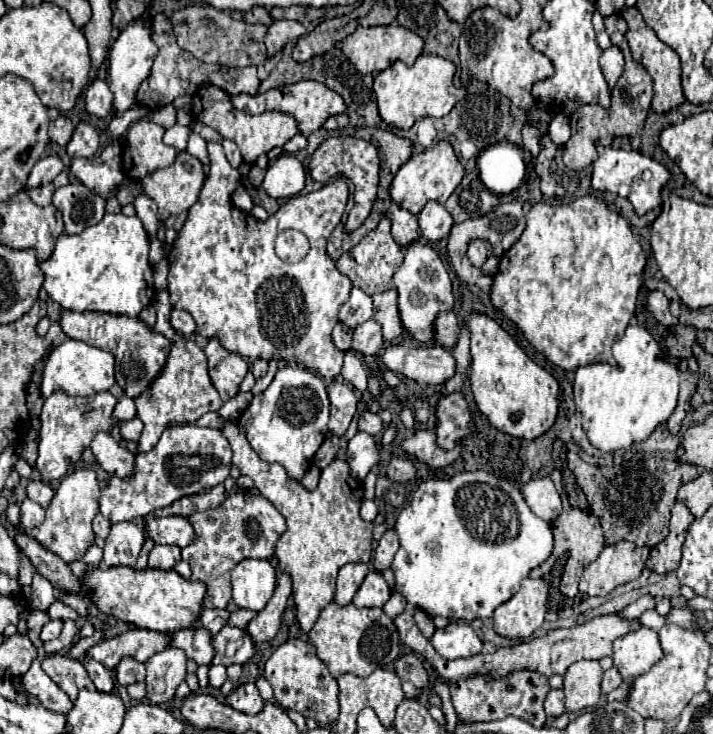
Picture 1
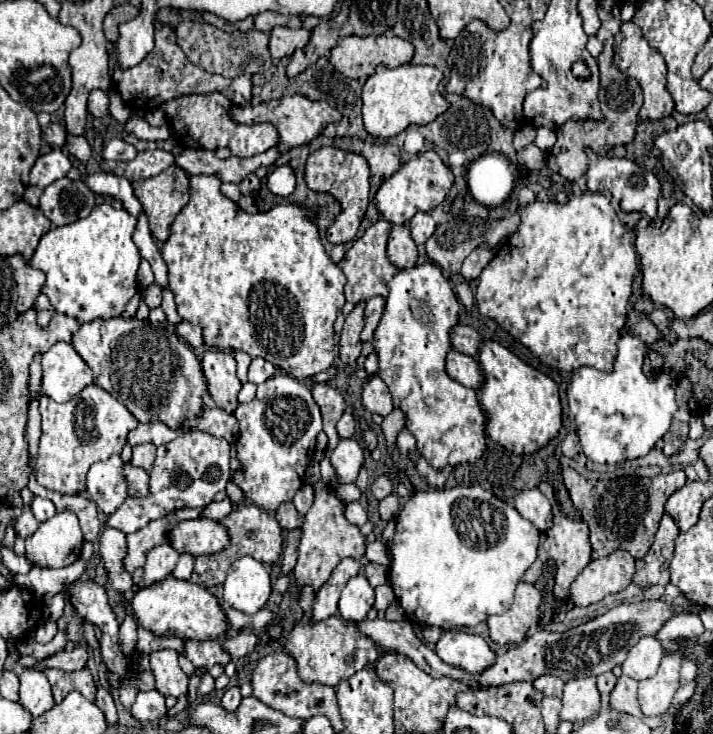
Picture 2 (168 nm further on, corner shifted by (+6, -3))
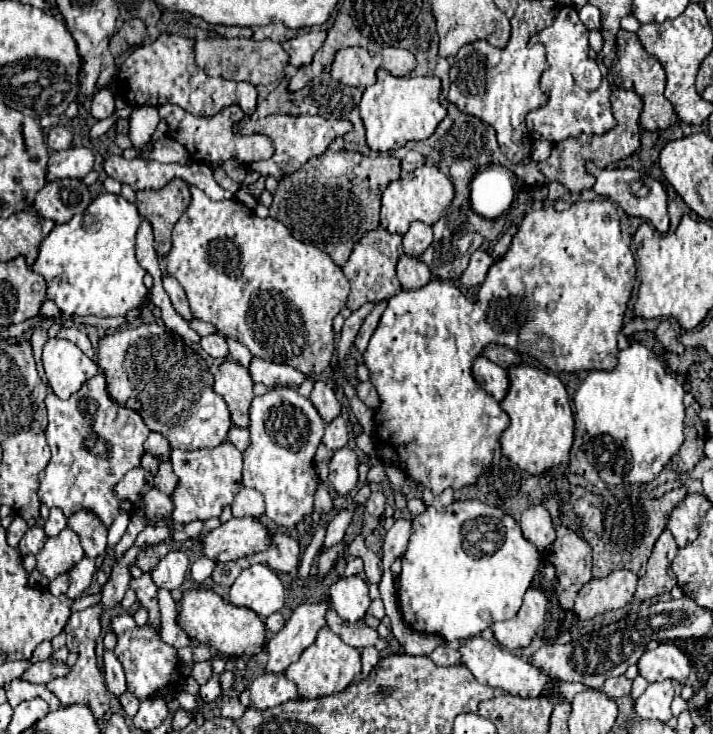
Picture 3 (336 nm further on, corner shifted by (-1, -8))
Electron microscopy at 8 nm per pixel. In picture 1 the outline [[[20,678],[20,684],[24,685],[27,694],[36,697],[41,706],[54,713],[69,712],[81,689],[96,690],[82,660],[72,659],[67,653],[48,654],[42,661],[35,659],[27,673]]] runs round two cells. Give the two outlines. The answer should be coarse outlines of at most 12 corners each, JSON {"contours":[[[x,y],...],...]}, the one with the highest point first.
{"contours":[[[48,654],[41,667],[71,702],[96,690],[82,660]],[[35,659],[20,678],[45,709],[66,714],[67,694]]]}

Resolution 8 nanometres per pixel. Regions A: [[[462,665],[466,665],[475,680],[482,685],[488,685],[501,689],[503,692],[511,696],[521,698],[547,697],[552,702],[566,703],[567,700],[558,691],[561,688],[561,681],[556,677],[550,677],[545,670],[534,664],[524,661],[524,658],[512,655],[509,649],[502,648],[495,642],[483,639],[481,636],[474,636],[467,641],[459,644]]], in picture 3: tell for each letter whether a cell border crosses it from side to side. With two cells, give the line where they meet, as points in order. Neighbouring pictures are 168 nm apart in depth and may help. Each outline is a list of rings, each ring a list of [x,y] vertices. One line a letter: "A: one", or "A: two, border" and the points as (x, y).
A: one

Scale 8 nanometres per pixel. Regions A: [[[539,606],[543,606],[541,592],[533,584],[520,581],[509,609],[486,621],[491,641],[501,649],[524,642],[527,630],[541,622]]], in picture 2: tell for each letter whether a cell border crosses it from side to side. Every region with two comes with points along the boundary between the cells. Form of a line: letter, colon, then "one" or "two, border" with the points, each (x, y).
A: one

